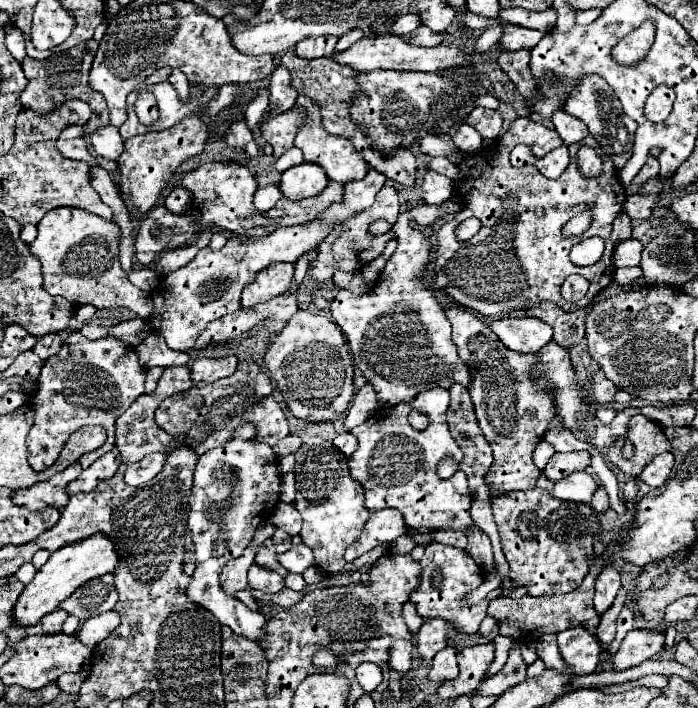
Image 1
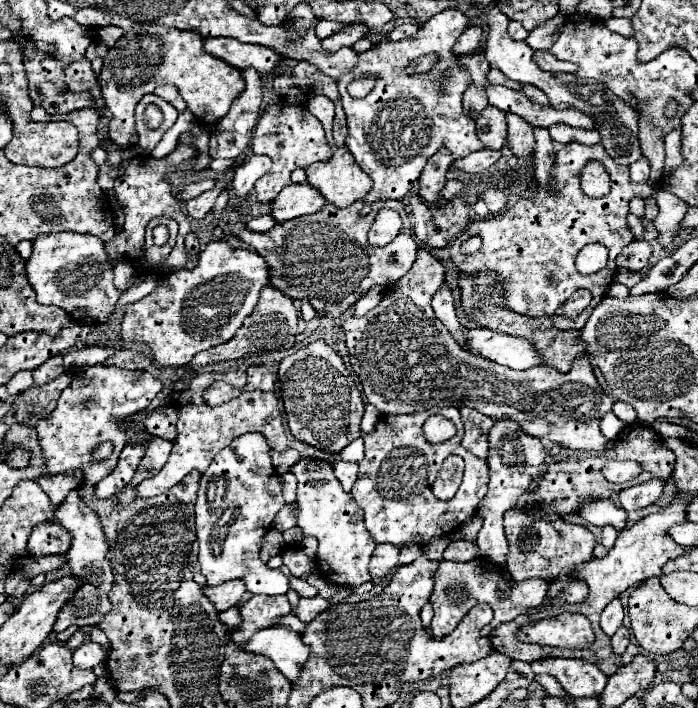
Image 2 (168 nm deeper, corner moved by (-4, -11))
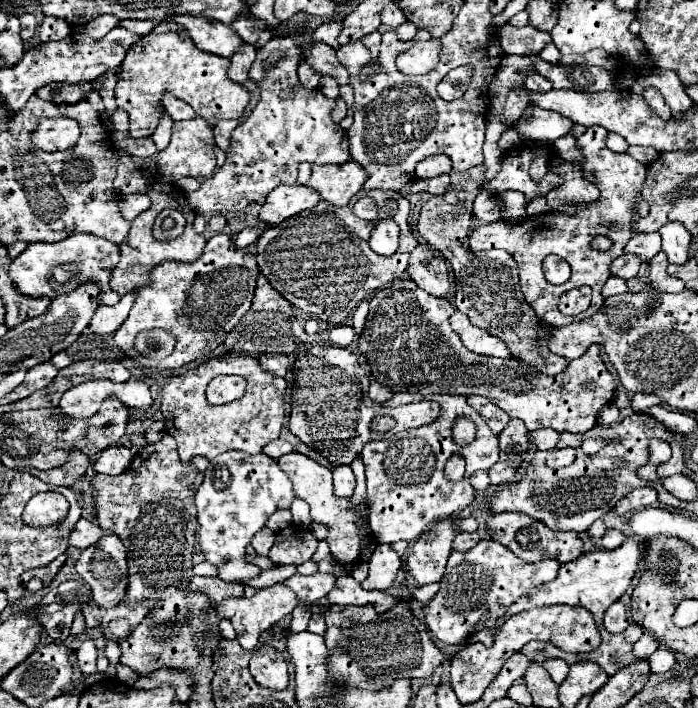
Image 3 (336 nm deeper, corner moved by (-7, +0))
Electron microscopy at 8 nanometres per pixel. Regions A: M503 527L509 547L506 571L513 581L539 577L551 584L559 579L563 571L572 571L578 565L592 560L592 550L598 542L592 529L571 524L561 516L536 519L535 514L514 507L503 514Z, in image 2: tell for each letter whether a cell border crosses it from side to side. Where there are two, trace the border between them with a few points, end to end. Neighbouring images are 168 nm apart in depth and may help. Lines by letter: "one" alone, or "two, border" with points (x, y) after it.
A: one

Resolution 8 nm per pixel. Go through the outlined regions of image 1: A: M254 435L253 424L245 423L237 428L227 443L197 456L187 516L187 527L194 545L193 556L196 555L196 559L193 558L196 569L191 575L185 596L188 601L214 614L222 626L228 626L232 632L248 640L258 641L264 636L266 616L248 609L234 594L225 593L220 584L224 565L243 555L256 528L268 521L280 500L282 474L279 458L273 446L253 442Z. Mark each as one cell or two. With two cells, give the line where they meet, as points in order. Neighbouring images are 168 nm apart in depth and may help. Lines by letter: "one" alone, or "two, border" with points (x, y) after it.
A: one

